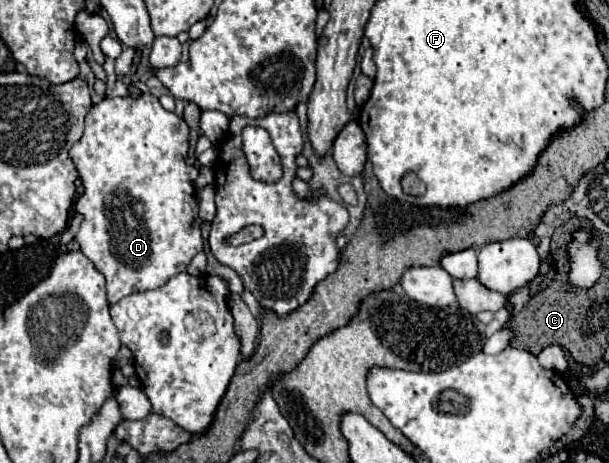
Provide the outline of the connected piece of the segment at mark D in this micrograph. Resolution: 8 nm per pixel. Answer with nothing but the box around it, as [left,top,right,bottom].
[70,93,204,303]

